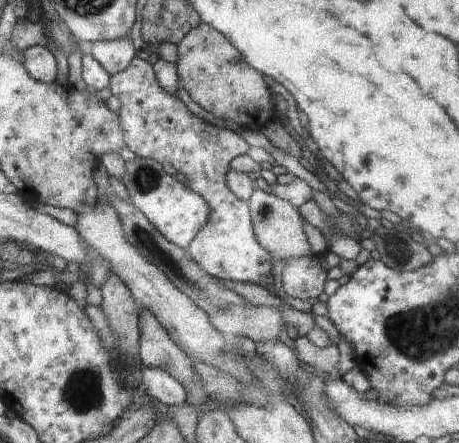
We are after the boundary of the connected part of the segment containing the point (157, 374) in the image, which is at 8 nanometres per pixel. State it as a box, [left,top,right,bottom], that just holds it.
[142,367,186,405]

